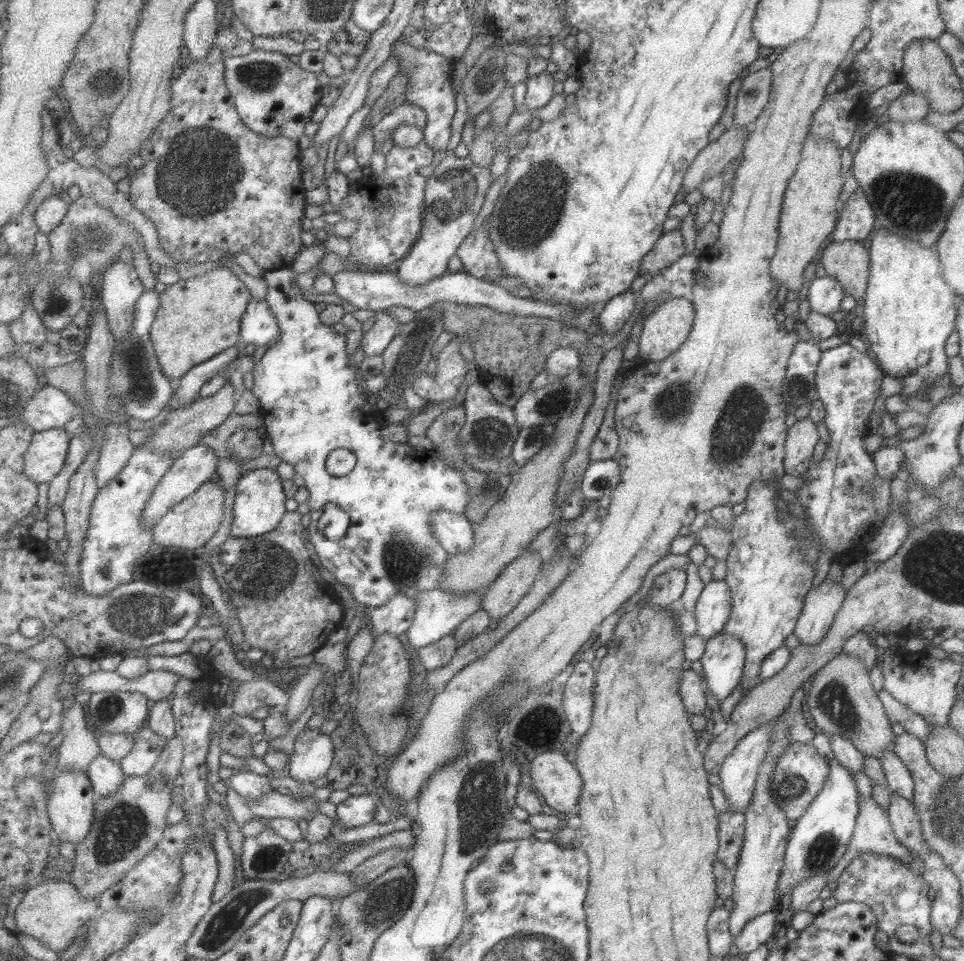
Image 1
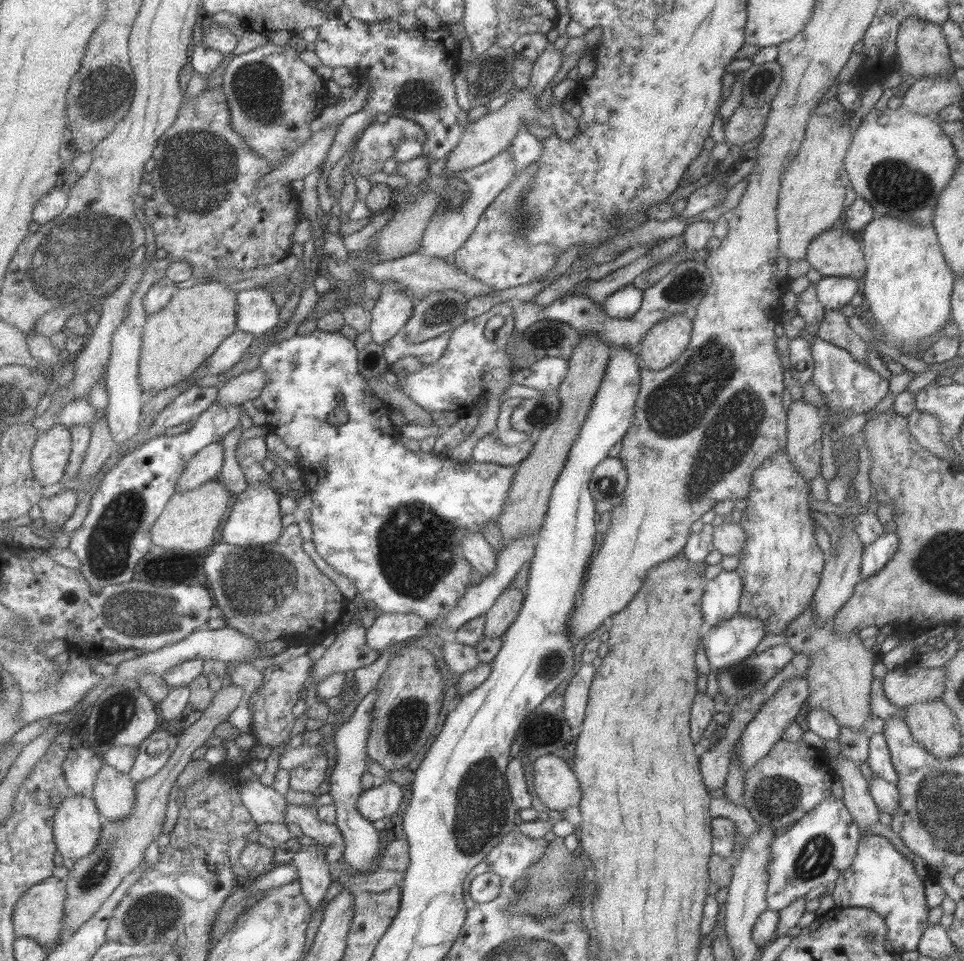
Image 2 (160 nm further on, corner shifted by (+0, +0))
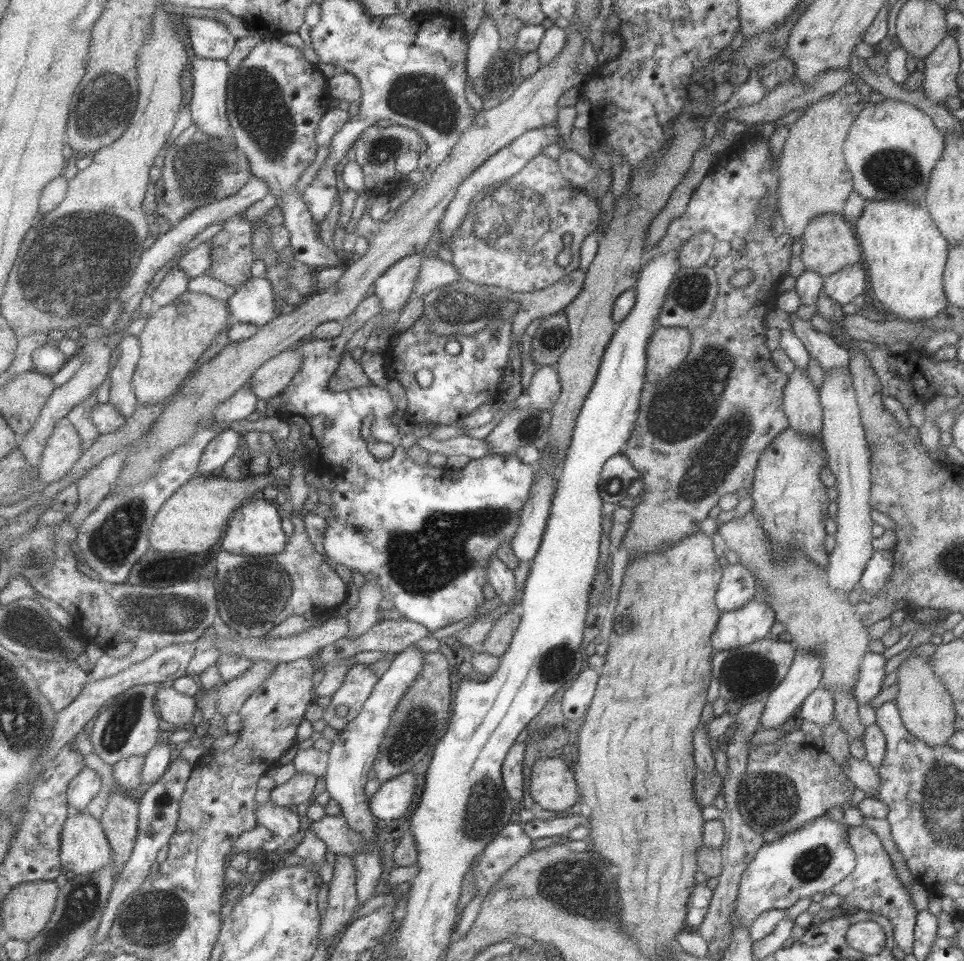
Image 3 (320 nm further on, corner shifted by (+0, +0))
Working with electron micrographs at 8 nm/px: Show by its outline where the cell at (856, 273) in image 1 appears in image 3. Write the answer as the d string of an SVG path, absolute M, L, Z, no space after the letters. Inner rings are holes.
M825 213L811 217L803 229L801 238L803 241L799 256L804 268L812 270L824 278L844 266L857 263L859 260L861 247L852 225L843 220L841 213Z

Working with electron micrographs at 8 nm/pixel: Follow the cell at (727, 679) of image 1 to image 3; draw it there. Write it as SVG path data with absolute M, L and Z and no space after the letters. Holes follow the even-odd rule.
M751 599L741 608L721 612L709 639L712 653L735 652L755 640L768 637L774 621L774 612L761 599Z

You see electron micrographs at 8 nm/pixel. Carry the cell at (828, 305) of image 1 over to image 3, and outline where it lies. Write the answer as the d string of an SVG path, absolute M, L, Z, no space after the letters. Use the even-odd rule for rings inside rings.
M857 262L826 276L822 289L831 300L842 305L851 302L856 296L867 294L865 284L867 284L865 270L861 267L861 263Z

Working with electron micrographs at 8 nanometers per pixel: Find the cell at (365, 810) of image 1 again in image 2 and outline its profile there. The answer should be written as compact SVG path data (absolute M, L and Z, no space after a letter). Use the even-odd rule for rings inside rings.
M384 780L367 789L359 799L360 811L371 821L387 821L403 804L405 792L399 784Z

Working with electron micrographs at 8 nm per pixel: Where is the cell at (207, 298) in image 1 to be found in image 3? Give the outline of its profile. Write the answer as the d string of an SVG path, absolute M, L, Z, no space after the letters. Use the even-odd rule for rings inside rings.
M191 291L149 315L144 320L144 330L138 336L142 355L133 378L139 405L157 405L175 396L175 392L197 367L199 358L211 346L213 338L227 326L230 318L228 301L215 300L208 294Z

